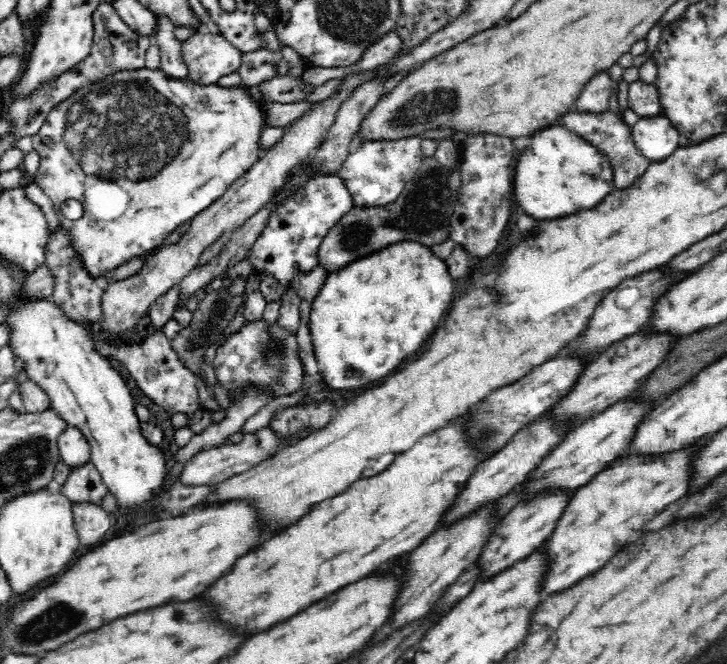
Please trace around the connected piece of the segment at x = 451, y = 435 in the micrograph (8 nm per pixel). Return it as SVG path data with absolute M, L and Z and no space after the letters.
M462 416L424 437L410 450L397 453L394 462L380 474L360 478L342 494L318 502L314 510L310 510L298 524L286 528L282 534L262 542L256 550L238 558L230 574L218 578L202 594L202 600L212 606L216 620L222 626L230 626L230 630L240 636L260 634L270 626L286 622L288 618L300 614L308 606L324 600L348 584L360 582L386 561L402 553L410 553L421 545L438 528L442 513L454 502L474 467L486 460L469 446L470 439L463 430Z

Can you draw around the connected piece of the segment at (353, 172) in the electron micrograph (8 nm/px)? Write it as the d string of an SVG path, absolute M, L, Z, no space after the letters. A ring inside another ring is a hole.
M422 137L364 142L344 159L336 175L342 178L355 206L384 206L395 202L403 194L408 183L418 174L424 159Z

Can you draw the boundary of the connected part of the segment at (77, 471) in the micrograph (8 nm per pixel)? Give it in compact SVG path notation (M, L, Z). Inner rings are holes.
M92 461L71 469L70 476L61 486L61 490L72 502L94 503L100 503L104 494L109 491Z

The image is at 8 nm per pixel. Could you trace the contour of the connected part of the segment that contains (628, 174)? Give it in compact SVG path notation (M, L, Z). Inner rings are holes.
M610 108L607 111L591 113L570 110L560 117L557 123L562 124L569 131L582 137L599 150L612 168L613 182L616 188L626 189L633 185L634 181L637 181L646 172L647 168L653 164L649 158L642 156L642 153L636 147L632 138L632 127L622 119L622 114L612 111Z

